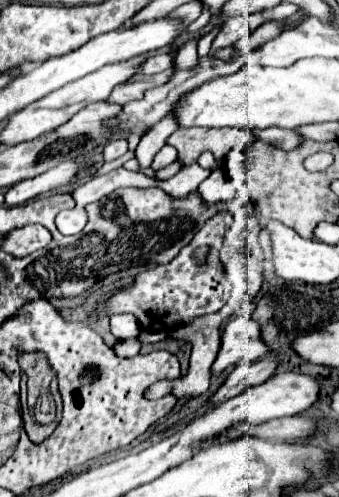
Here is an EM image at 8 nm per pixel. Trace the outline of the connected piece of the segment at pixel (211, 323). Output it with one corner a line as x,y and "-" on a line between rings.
220,312
218,314
206,314
204,318
196,318
196,320
188,322
188,324
184,324
182,328
172,330
170,332
172,338
184,338
184,340
192,342
192,356
190,356
188,372
186,375
181,375
174,380
162,380
151,385
145,392
146,398
156,400
166,394
170,394
170,392
176,398
184,398
184,400
202,396
208,390
208,386
210,386
210,366
214,364
216,354
220,350
220,332
218,332
218,326
220,326

